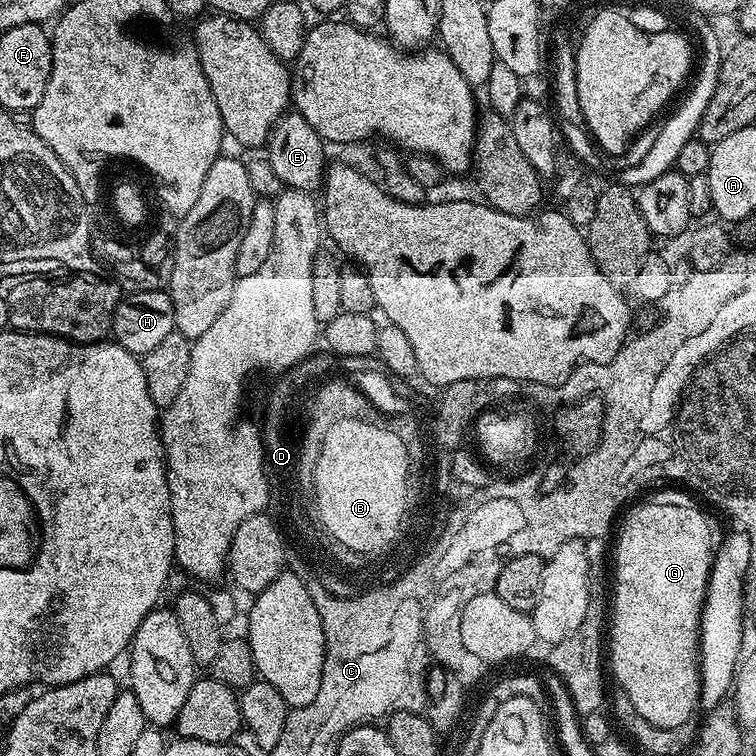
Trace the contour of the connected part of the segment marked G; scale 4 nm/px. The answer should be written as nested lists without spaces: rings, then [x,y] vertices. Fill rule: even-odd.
[[[640,504],[628,517],[623,517],[619,525],[620,537],[616,540],[616,597],[610,600],[610,628],[612,624],[612,644],[610,640],[610,676],[617,680],[619,691],[628,695],[634,702],[634,710],[663,728],[681,728],[693,719],[700,702],[700,618],[703,614],[704,596],[707,594],[708,576],[711,573],[714,553],[712,528],[708,520],[692,504]]]

